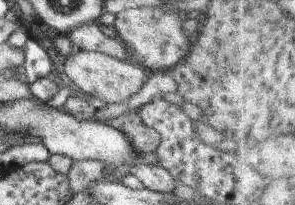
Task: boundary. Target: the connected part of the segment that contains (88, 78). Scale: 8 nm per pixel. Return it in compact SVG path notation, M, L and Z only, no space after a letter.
M74 51L64 62L64 73L84 94L109 103L125 103L131 95L135 95L149 76L149 71L141 64L132 61L119 61L99 52Z

